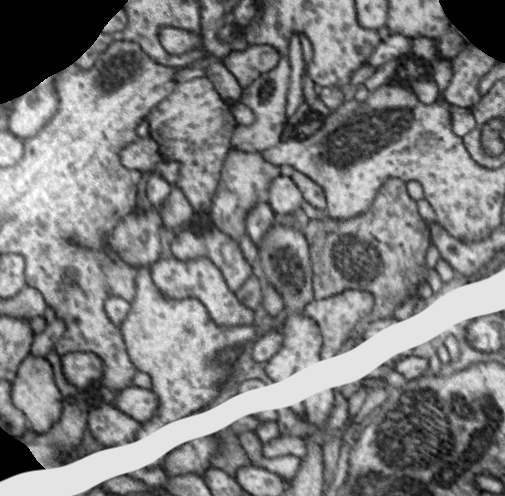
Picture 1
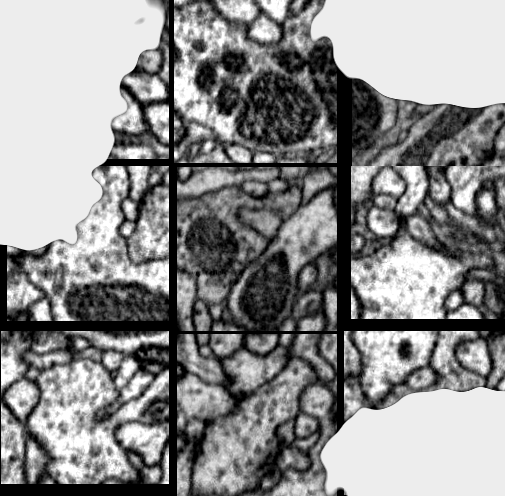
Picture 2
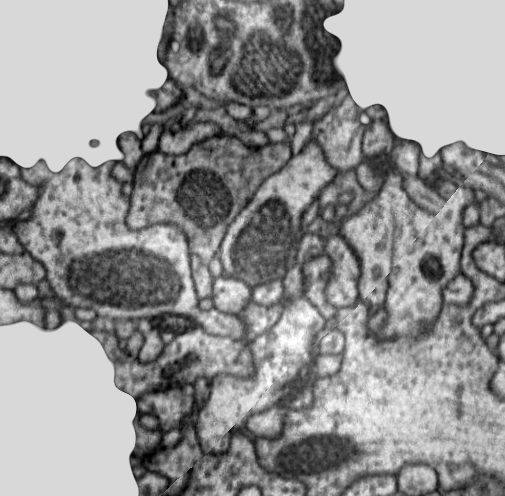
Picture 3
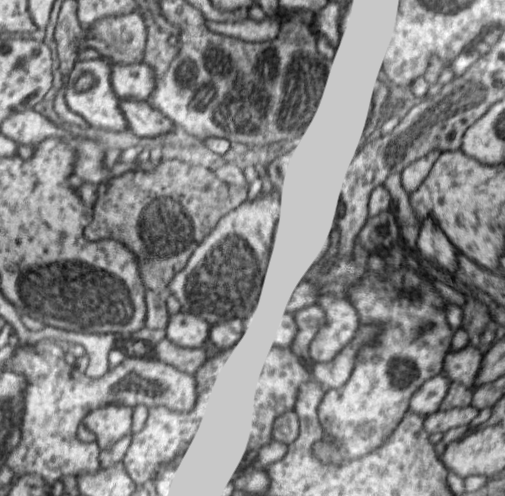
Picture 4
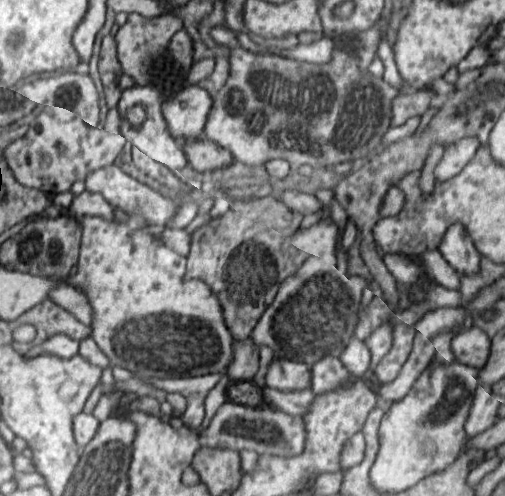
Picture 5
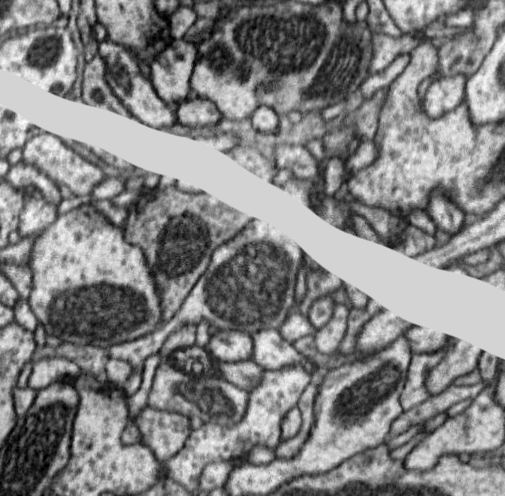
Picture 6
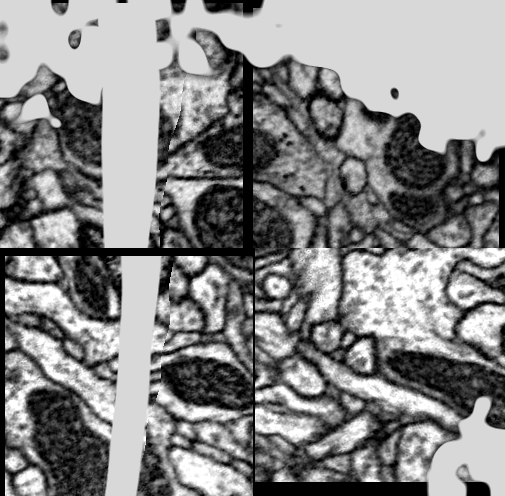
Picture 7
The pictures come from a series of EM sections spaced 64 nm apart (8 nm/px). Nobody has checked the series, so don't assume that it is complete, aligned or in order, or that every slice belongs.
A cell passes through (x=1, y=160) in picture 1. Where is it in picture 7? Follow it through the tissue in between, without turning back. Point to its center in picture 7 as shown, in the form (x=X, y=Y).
(x=30, y=485)

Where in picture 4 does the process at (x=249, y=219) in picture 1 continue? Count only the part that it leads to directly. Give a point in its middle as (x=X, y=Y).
(x=225, y=335)

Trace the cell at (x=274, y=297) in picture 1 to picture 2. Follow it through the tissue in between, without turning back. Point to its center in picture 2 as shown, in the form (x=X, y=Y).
(x=310, y=274)

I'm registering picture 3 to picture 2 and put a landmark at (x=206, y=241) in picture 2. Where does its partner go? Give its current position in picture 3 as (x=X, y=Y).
(x=199, y=192)

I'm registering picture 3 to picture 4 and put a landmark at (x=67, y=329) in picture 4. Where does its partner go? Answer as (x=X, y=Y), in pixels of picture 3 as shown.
(x=117, y=315)

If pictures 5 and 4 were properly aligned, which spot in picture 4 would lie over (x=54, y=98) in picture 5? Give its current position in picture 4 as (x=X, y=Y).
(x=8, y=61)

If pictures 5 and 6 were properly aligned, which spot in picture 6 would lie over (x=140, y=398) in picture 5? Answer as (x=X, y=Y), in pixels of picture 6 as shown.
(x=76, y=367)

